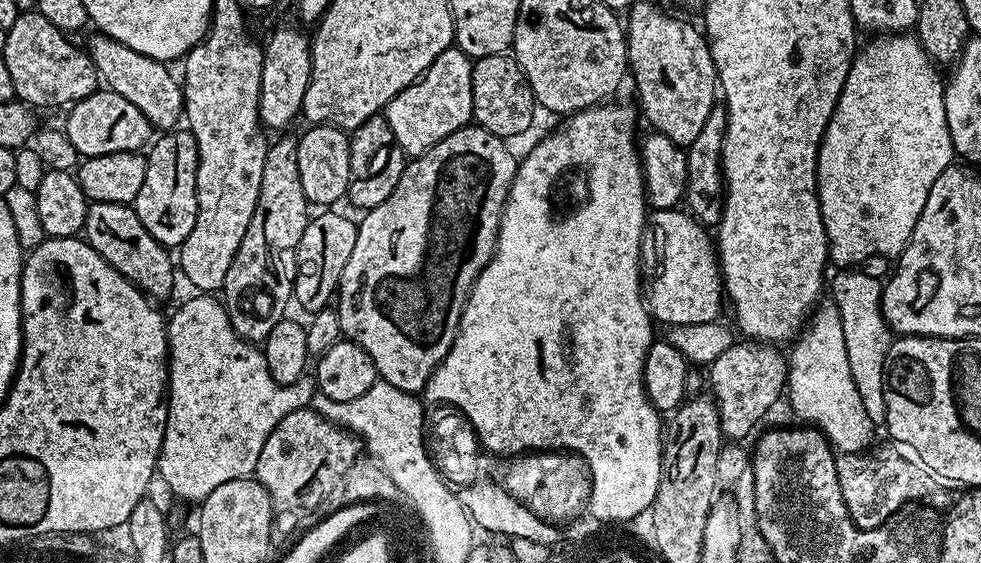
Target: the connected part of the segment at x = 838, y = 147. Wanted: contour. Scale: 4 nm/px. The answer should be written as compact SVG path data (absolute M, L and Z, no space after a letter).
M888 34L880 38L872 38L868 45L861 47L857 51L856 56L852 59L852 65L850 66L850 74L846 74L846 86L842 86L842 94L838 98L838 106L834 110L834 114L830 118L830 122L826 126L826 134L822 138L820 143L820 149L818 150L818 158L816 159L816 193L820 199L820 209L822 210L822 222L826 226L826 238L828 239L828 258L835 267L840 270L847 269L849 266L863 265L866 258L871 256L886 256L889 258L899 257L903 252L904 247L908 245L908 239L910 234L914 234L914 226L918 222L918 214L922 214L922 206L926 206L926 198L930 198L930 186L934 186L934 182L938 179L938 174L942 174L942 170L946 170L952 163L954 163L954 153L952 150L952 139L950 138L950 130L946 126L946 106L944 105L944 89L946 87L945 81L940 80L940 76L937 65L933 63L931 57L928 56L926 50L917 40L917 37L912 34Z

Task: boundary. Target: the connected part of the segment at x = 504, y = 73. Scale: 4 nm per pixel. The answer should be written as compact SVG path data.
M501 54L499 56L482 56L472 66L472 120L490 134L501 138L508 136L520 136L532 124L532 119L538 113L538 105L534 94L530 90L530 82L526 74L520 68L520 63L511 55Z

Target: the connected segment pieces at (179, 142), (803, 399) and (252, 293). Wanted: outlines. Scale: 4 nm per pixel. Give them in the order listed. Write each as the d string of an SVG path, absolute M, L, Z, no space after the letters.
M165 131L160 136L161 140L157 139L151 145L152 152L147 153L146 179L142 182L142 190L138 190L134 201L142 226L146 226L148 233L169 250L179 249L190 234L190 230L194 230L198 210L198 146L192 132L178 131Z
M831 300L824 303L813 311L805 330L795 341L796 346L789 351L786 398L793 415L802 419L799 421L819 428L833 449L842 454L865 451L876 426L867 417L851 377L838 308Z
M295 135L284 136L281 140L276 141L273 139L268 146L266 166L262 166L262 186L258 190L258 202L254 206L254 218L250 218L250 226L246 230L246 235L242 238L242 246L238 246L238 254L234 254L234 262L230 262L230 270L226 270L226 278L224 279L224 287L222 289L222 303L224 309L228 312L228 317L234 326L234 330L242 339L251 340L253 342L263 342L270 334L270 330L274 330L274 326L278 326L278 322L285 319L287 312L284 311L287 310L288 303L291 305L294 300L294 289L296 287L296 251L298 250L298 242L302 242L302 234L306 230L309 219L310 205L306 198L306 194L302 190L302 178L298 178L298 139Z

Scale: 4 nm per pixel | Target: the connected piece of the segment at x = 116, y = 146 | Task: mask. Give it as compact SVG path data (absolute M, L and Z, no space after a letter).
M97 90L91 92L86 98L79 100L77 104L67 109L68 117L62 123L63 132L70 138L74 150L81 157L101 156L102 154L114 154L115 152L138 152L153 139L154 127L137 106L122 98L121 94L109 90Z

